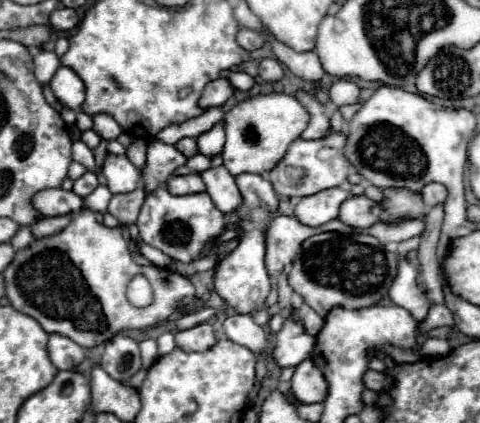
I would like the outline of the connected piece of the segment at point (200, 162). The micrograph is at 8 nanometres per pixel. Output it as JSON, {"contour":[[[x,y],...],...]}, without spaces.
{"contour":[[[198,153],[198,155],[194,155],[194,157],[190,157],[186,165],[188,165],[188,167],[190,167],[192,171],[196,171],[196,173],[202,173],[202,171],[206,171],[206,169],[210,167],[210,159]]]}

